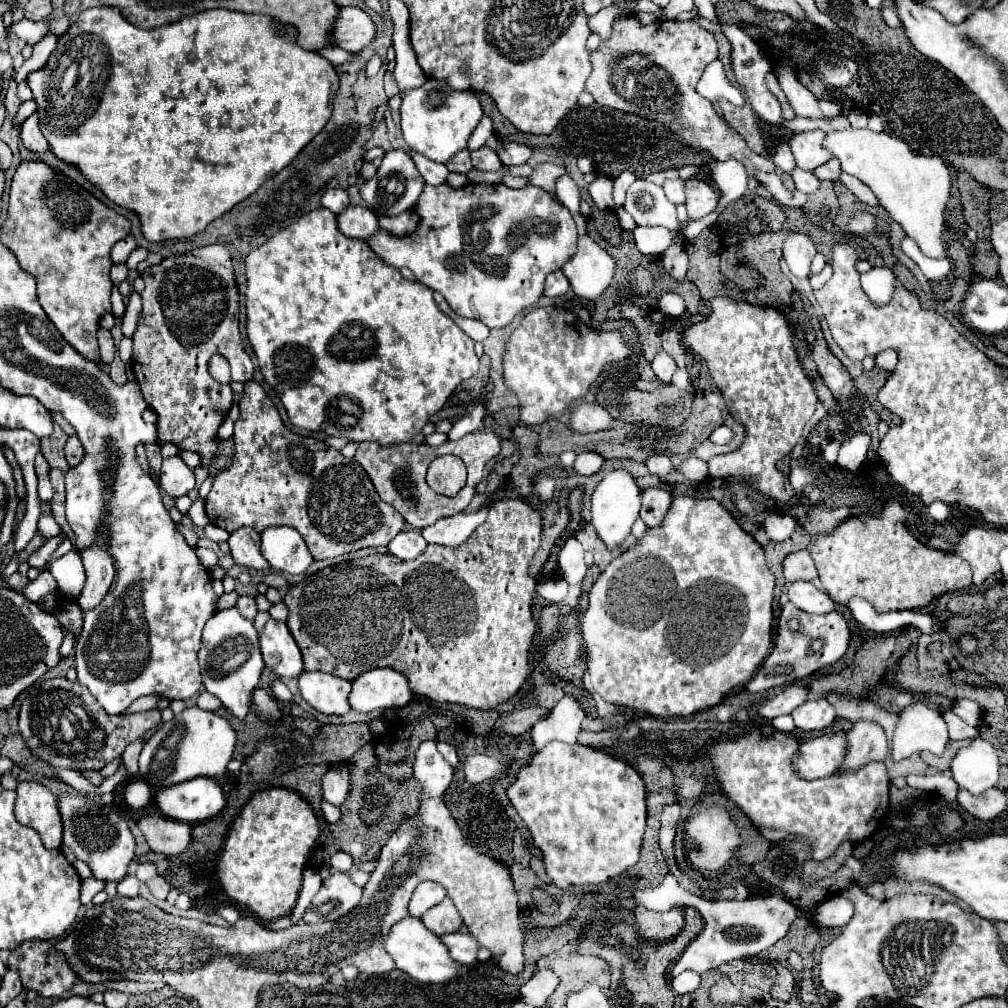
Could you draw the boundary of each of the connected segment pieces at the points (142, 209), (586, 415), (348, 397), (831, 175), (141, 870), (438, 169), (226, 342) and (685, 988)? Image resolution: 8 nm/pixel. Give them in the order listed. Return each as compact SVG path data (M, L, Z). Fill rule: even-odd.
M115 6L89 8L89 10L85 10L85 12L77 18L77 22L71 24L71 28L59 38L55 52L53 52L53 54L49 56L49 60L47 60L47 66L49 66L47 72L43 72L43 70L31 72L31 74L27 76L27 80L29 80L29 86L31 86L31 90L33 90L33 100L37 102L41 132L43 132L43 136L47 138L51 150L55 152L57 158L61 158L61 160L65 160L65 162L69 162L69 164L75 164L75 166L85 174L87 180L91 180L95 186L99 186L99 188L103 190L103 194L105 194L111 202L115 202L115 204L119 204L119 206L123 206L123 208L129 208L129 210L137 212L139 218L141 218L141 228L143 228L145 238L147 238L147 240L153 240L153 242L161 242L161 240L167 240L167 238L169 238L169 240L173 240L173 238L187 238L187 236L193 236L193 234L205 230L205 226L207 226L209 222L213 222L215 218L223 216L223 214L225 214L227 210L231 210L237 202L249 198L265 180L269 180L269 178L275 176L279 170L283 170L285 166L289 166L291 160L323 130L323 126L327 124L327 120L331 118L331 112L333 112L333 98L335 98L337 92L339 92L339 76L337 76L333 64L331 64L329 60L325 60L323 56L319 56L317 52L307 52L307 50L303 50L301 46L296 45L296 30L294 28L290 26L281 28L278 22L267 15L239 14L239 12L231 10L205 10L203 12L197 12L197 14L193 14L193 16L185 16L185 18L181 18L179 22L173 22L173 24L167 24L167 26L159 26L159 28L151 28L151 30L141 30L141 28L131 26L131 24L119 14L119 10L115 10ZM89 96L99 96L99 102L97 102L95 112L93 112L91 116L89 116Z
M581 402L571 408L571 428L579 434L587 432L599 432L599 430L609 430L613 424L611 414L601 408L597 402Z
M325 208L311 210L311 214L305 214L303 218L299 218L297 222L293 222L291 226L275 234L275 238L269 238L267 244L247 254L245 276L247 276L247 290L245 290L247 324L245 328L247 328L249 344L255 352L255 358L259 362L265 382L275 390L281 404L285 406L289 422L301 430L325 432L327 436L349 438L351 442L377 442L381 446L409 442L413 440L413 436L421 434L429 418L443 408L451 392L461 382L473 378L479 370L479 358L473 350L473 340L437 308L433 300L433 292L419 282L403 278L395 266L387 266L387 262L383 262L383 258L379 258L367 242L343 236L341 230L337 228L335 214L331 214Z
M833 158L833 160L829 160L827 164L819 166L819 168L817 168L813 174L815 174L819 180L831 180L831 182L837 182L841 172L843 172L843 170L841 170L841 166L839 166L837 158Z
M143 862L143 864L139 864L137 866L137 878L141 880L141 882L149 882L151 878L155 878L155 876L159 876L159 872L157 872L157 864L155 862Z
M411 150L409 154L411 154L417 170L421 172L421 176L423 176L423 180L425 180L427 184L441 184L441 182L445 182L447 174L449 174L449 170L447 170L445 164L433 162L433 160L429 160L429 158L413 152L413 150Z
M211 244L203 248L195 248L187 254L169 256L161 264L147 268L143 274L145 290L141 292L143 308L137 318L137 330L133 334L133 374L141 386L141 392L151 410L157 412L157 428L159 428L159 444L173 442L179 450L199 452L203 464L209 464L217 450L217 428L225 420L233 398L231 384L215 382L207 372L207 362L213 354L221 354L231 364L231 382L251 380L253 364L249 354L245 354L241 346L239 326L237 326L237 288L233 278L231 256L225 246Z
M685 970L677 980L681 980L681 990L679 994L689 994L689 992L695 992L701 984L701 976L693 970Z

